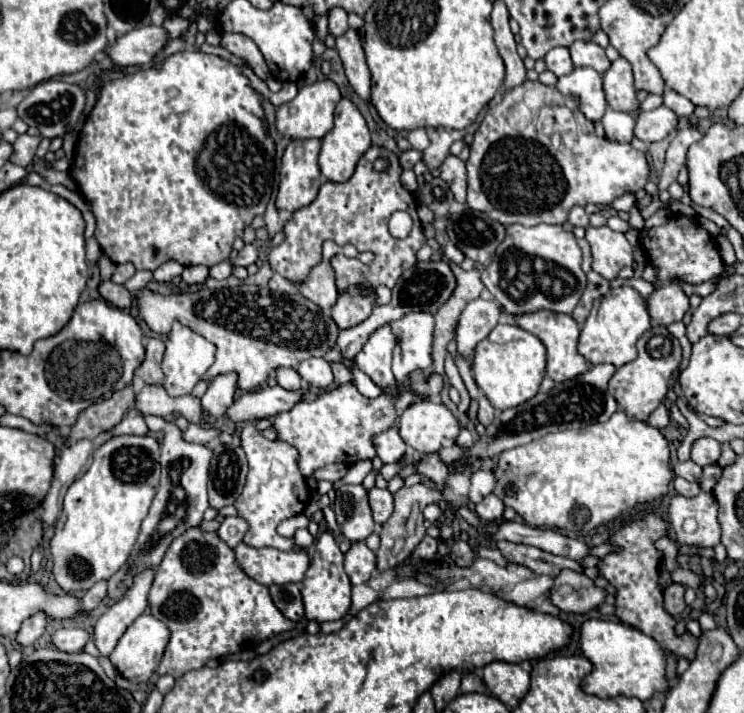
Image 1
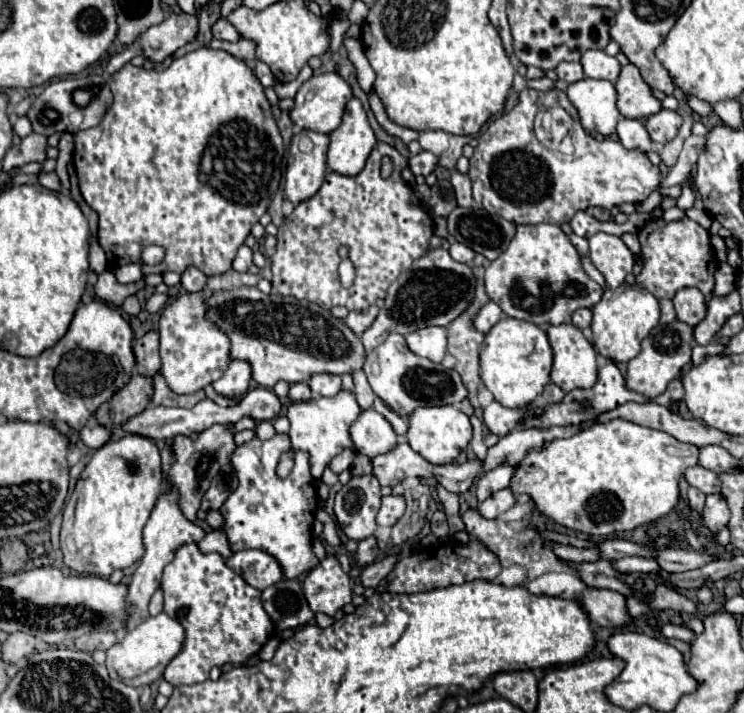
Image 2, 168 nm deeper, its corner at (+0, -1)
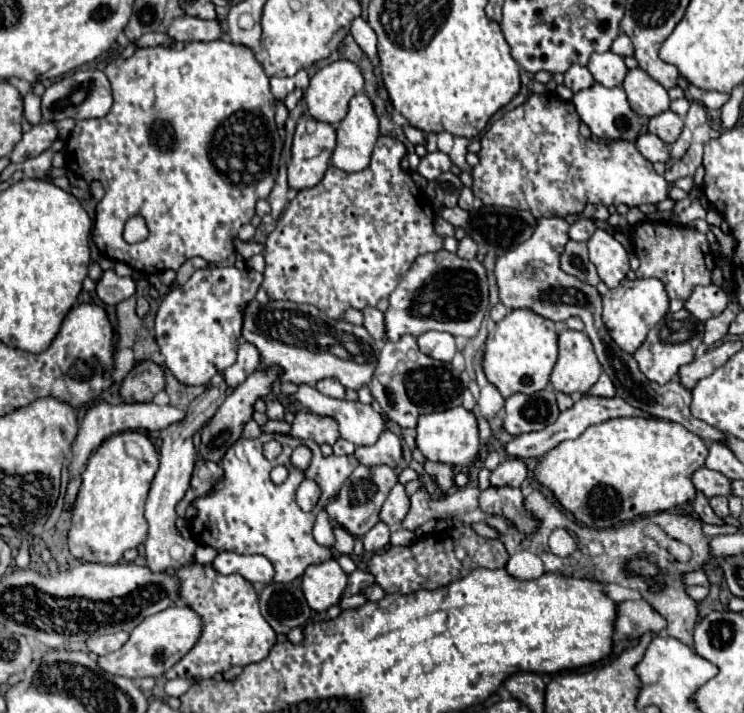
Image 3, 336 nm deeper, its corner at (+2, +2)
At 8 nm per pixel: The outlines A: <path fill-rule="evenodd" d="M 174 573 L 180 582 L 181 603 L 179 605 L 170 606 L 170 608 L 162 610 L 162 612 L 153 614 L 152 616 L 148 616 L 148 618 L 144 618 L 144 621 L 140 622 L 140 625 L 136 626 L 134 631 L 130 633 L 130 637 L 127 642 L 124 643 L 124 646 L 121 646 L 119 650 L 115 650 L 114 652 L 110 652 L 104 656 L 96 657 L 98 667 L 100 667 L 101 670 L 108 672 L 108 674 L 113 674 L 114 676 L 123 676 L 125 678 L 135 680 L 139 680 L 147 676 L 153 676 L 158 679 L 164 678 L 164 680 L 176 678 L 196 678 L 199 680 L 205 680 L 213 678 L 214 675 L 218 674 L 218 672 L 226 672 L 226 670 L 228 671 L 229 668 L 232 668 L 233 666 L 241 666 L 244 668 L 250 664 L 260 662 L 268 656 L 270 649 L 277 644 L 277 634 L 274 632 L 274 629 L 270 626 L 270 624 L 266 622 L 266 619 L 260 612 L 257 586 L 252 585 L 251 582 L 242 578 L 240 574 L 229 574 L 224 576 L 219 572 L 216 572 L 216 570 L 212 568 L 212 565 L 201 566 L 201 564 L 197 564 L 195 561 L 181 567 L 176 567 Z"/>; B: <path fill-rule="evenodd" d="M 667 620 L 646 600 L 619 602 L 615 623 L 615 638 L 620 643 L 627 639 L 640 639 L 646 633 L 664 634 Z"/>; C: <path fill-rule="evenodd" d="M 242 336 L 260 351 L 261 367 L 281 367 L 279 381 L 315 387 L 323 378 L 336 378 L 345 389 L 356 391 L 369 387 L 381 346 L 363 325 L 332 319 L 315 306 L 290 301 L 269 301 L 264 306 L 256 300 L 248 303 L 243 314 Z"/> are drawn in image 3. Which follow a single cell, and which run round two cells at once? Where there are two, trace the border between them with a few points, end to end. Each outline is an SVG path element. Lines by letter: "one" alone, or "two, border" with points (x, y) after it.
A: two, border (180, 604), (195, 611), (201, 619), (202, 628), (197, 641), (164, 677)
B: one
C: one

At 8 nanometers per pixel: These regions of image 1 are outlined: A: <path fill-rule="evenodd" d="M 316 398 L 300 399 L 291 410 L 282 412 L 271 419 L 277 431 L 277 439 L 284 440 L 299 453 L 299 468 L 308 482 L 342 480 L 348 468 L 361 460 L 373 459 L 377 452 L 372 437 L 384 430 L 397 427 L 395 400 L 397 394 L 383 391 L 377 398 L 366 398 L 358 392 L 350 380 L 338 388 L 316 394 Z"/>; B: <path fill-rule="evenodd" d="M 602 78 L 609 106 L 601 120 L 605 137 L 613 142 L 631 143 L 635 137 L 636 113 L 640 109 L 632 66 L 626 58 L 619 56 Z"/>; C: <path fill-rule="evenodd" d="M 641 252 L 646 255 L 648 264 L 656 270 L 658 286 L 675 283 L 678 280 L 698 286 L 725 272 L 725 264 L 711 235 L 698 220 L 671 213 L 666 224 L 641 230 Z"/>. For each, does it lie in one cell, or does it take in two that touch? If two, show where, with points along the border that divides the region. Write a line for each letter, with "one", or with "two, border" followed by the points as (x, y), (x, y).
A: two, border (348, 467), (340, 461), (327, 463), (313, 475), (315, 481)
B: two, border (609, 107), (622, 111), (635, 114)
C: one

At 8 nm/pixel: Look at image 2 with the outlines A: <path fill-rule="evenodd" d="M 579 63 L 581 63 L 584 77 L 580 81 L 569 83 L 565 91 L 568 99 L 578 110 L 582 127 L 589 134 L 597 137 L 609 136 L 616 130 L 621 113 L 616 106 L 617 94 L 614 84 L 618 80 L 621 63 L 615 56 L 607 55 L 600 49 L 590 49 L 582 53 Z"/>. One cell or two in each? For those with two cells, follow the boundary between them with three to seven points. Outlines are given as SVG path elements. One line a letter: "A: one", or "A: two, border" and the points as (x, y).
A: two, border (584, 76), (594, 79), (606, 79), (612, 84)

